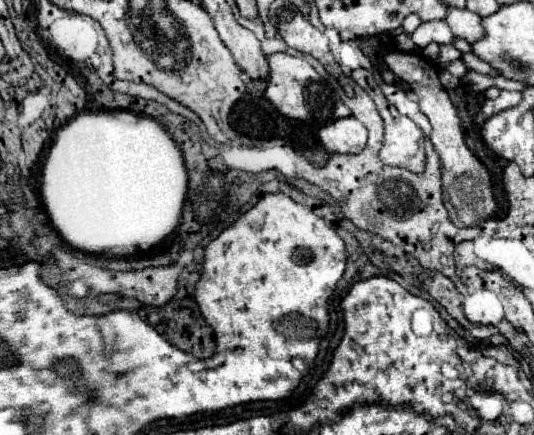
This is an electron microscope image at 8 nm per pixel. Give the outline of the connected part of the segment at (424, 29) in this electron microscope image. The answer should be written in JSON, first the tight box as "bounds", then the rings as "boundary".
{"bounds":[412,20,454,48],"boundary":[[[432,20],[432,22],[422,22],[416,32],[412,34],[412,42],[418,48],[428,46],[430,42],[438,42],[438,44],[452,44],[454,34],[450,30],[450,26],[446,24],[446,20]]]}

